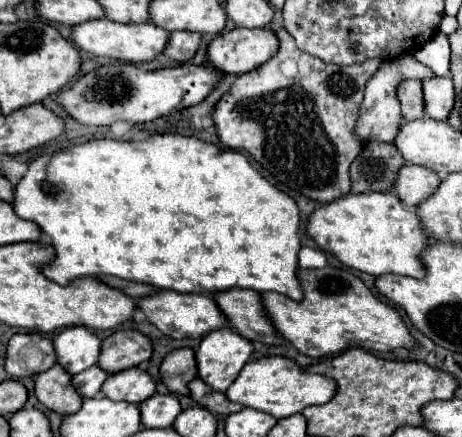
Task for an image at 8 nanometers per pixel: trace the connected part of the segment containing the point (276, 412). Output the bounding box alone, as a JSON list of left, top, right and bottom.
[225,356,335,420]

